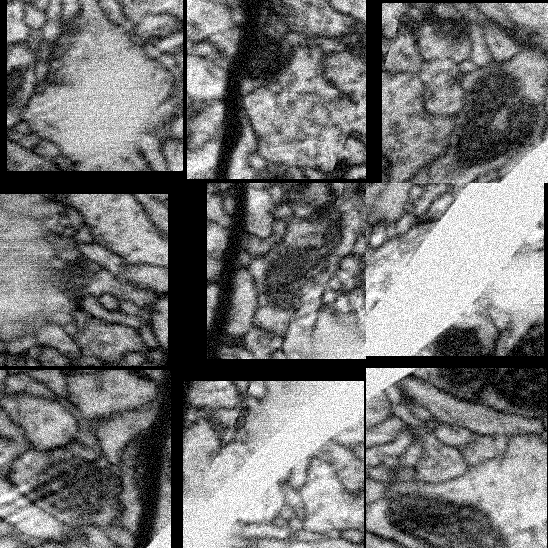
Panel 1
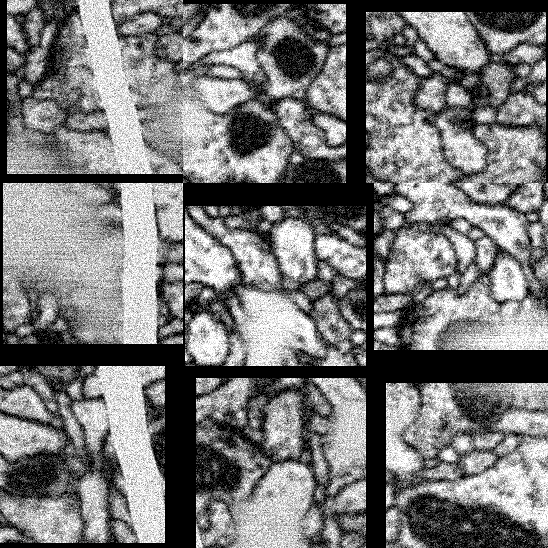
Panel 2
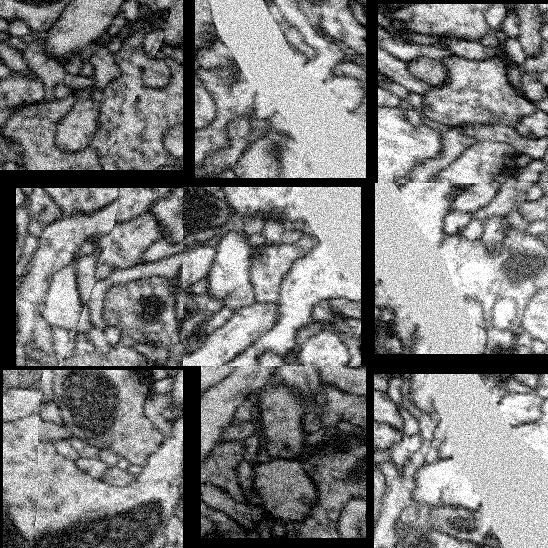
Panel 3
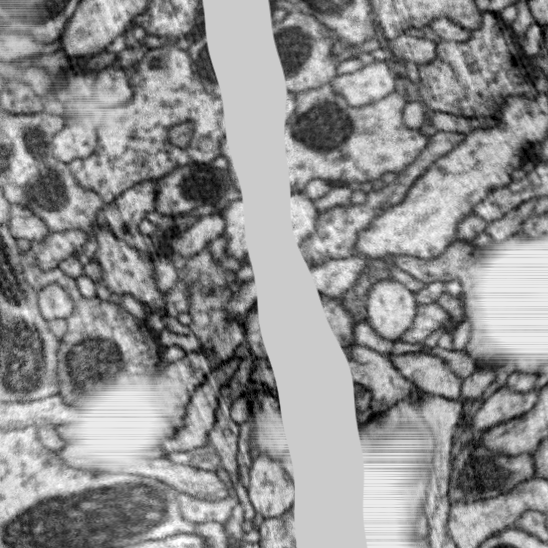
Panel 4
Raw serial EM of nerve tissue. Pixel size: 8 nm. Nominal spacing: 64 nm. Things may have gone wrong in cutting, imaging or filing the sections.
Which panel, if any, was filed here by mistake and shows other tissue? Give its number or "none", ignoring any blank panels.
none

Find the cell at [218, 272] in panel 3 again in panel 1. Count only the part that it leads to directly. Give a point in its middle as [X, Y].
[254, 210]

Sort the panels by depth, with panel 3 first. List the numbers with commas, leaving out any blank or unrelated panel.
3, 2, 4, 1

